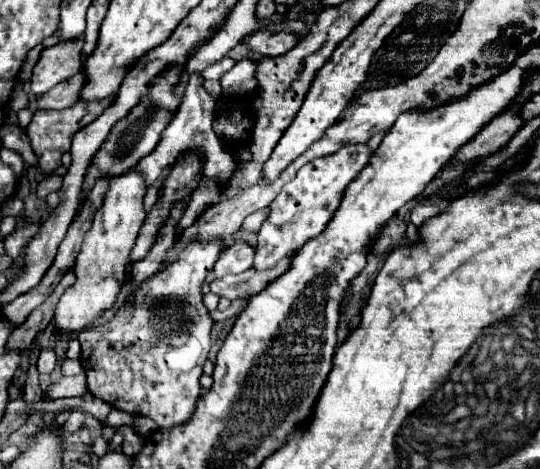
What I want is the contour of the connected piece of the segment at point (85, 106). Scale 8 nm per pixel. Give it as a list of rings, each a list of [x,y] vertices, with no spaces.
[[[79,101],[75,103],[73,107],[69,109],[61,109],[61,111],[51,111],[51,109],[45,109],[45,111],[37,111],[33,115],[33,121],[31,125],[27,127],[27,135],[31,139],[31,145],[33,145],[33,151],[35,155],[39,157],[39,163],[37,163],[37,171],[41,175],[49,175],[53,173],[53,169],[57,169],[61,165],[61,155],[65,151],[71,149],[71,141],[75,137],[77,131],[81,131],[85,125],[89,125],[91,121],[97,119],[97,115],[101,115],[113,101]]]

